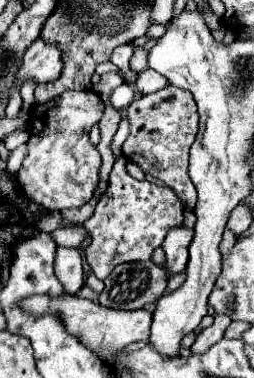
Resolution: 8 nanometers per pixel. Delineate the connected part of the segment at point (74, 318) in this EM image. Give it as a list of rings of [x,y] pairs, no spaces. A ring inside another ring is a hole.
[[[37,294],[37,296],[29,296],[17,302],[17,306],[31,314],[31,316],[45,316],[55,314],[65,330],[75,336],[85,348],[89,348],[97,358],[101,358],[103,362],[107,362],[107,356],[123,350],[127,344],[131,342],[147,342],[149,340],[149,324],[151,324],[151,314],[147,310],[131,310],[131,312],[123,312],[123,310],[113,310],[113,308],[103,308],[99,304],[93,304],[91,300],[83,300],[79,296],[47,296],[47,294]]]

